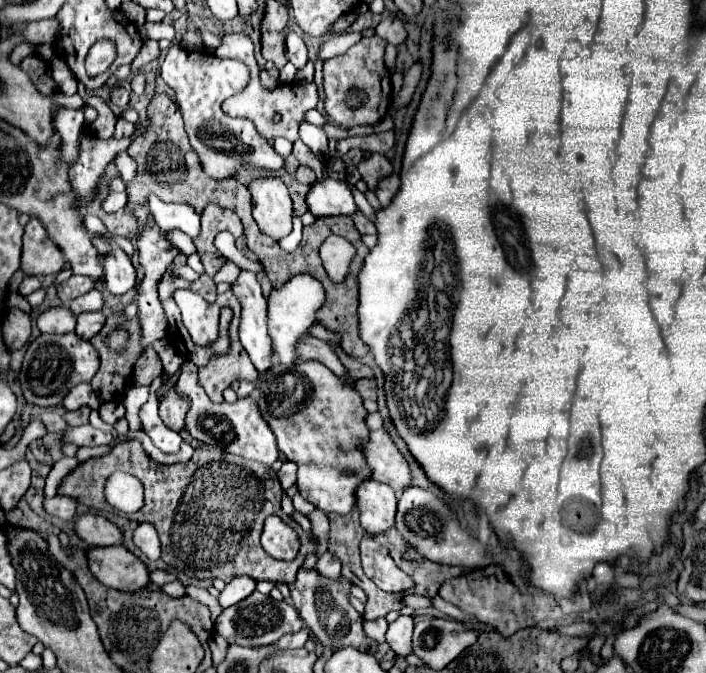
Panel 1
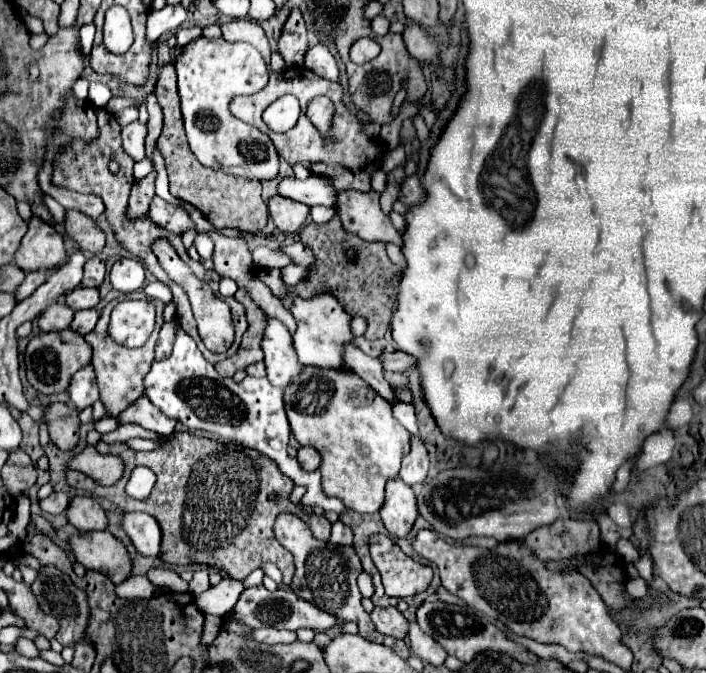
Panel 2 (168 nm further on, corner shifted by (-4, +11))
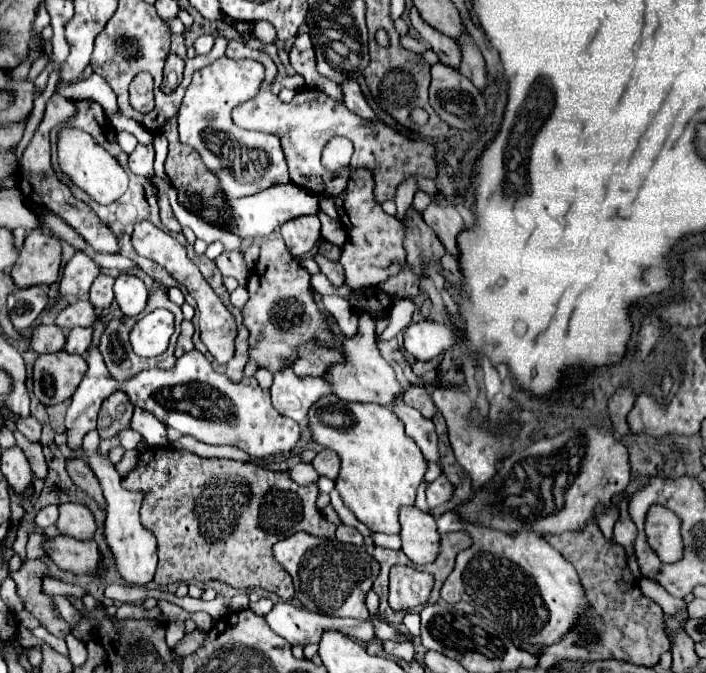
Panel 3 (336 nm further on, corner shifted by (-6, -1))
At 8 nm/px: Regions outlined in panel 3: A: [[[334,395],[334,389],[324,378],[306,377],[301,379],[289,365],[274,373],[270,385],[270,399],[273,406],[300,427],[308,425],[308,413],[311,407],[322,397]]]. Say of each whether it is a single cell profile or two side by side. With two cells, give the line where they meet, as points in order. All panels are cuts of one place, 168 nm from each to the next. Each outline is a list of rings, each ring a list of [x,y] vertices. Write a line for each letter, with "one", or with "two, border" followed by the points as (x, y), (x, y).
A: one

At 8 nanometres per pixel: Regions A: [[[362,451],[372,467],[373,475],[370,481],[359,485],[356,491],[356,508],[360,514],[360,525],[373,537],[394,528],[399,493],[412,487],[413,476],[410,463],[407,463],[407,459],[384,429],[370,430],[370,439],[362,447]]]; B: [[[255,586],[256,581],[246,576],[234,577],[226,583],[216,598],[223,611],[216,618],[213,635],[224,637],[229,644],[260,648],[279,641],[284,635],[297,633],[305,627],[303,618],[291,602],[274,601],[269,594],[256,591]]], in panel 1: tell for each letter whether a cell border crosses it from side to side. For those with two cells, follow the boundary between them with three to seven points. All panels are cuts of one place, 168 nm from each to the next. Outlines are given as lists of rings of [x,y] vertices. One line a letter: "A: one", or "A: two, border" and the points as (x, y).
A: two, border (371, 478), (384, 482), (398, 493)
B: two, border (255, 591), (239, 600), (223, 609)

